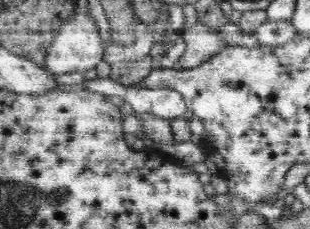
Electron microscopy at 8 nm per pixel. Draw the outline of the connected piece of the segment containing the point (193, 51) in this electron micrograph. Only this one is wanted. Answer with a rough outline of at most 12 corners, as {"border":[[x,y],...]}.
{"border":[[203,24],[184,29],[186,49],[171,69],[193,69],[226,49]]}

